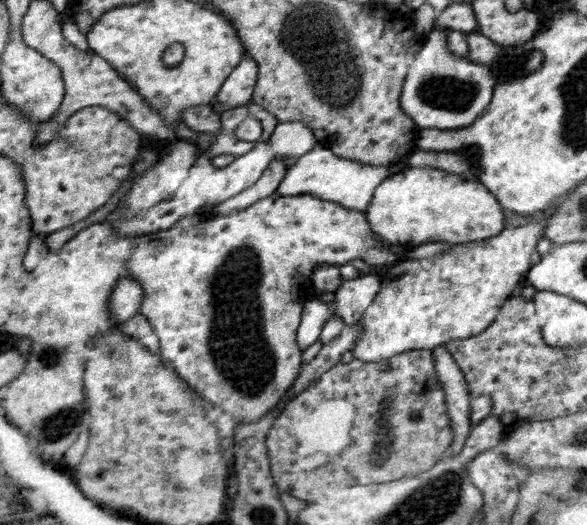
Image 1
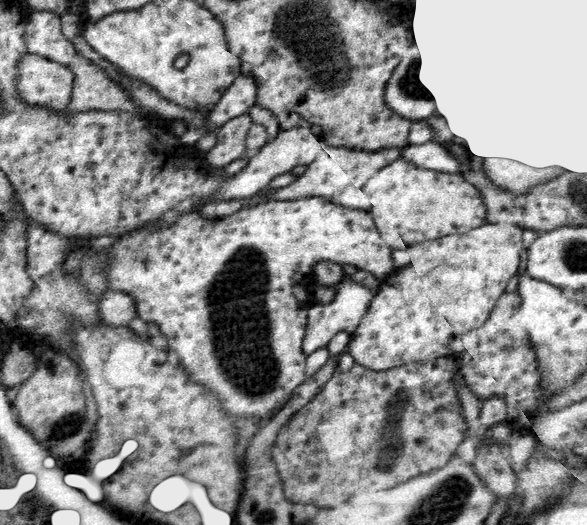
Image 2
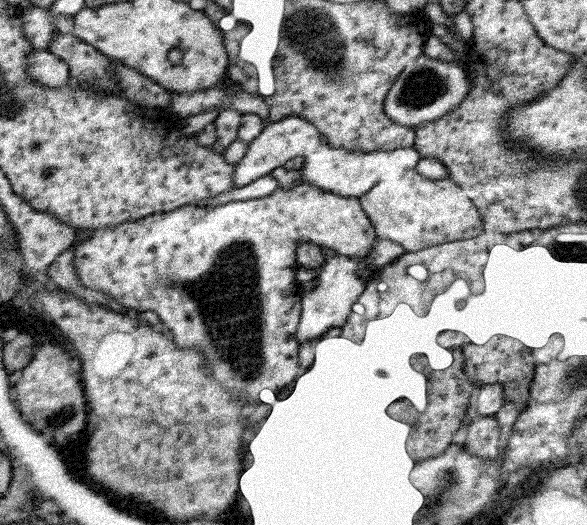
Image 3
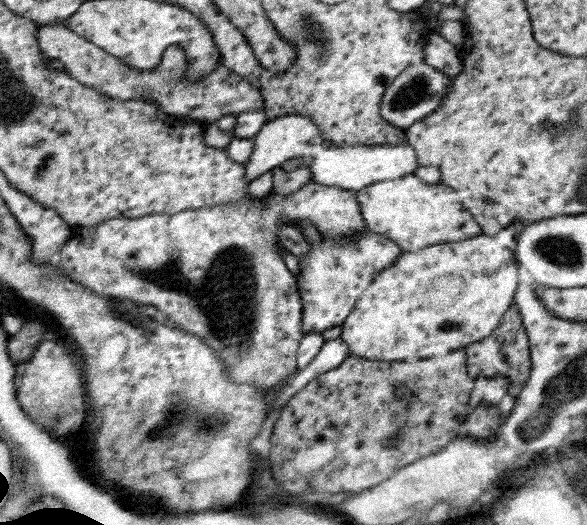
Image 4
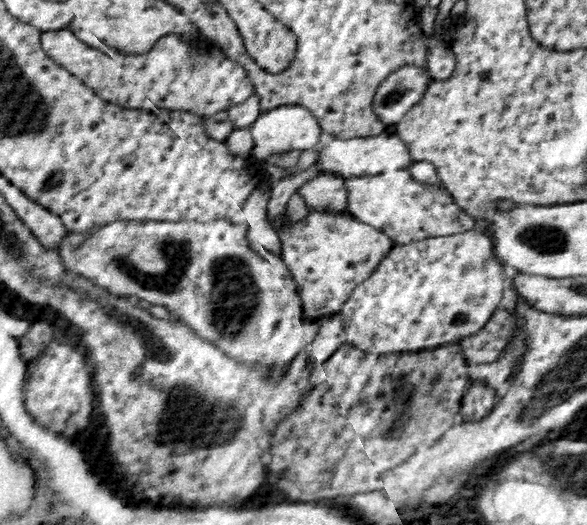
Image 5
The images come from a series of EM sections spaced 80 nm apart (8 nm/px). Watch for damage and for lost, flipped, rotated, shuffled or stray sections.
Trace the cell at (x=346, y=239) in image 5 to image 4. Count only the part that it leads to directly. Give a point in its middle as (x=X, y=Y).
(x=333, y=276)

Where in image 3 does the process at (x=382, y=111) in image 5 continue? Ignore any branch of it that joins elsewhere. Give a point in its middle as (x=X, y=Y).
(x=428, y=91)

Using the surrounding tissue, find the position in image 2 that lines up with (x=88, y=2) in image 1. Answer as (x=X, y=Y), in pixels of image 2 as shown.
(x=94, y=9)

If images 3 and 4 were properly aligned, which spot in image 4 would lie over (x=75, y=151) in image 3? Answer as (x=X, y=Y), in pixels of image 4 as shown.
(x=75, y=151)

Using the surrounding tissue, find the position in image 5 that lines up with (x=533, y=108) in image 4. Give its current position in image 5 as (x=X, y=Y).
(x=528, y=101)

